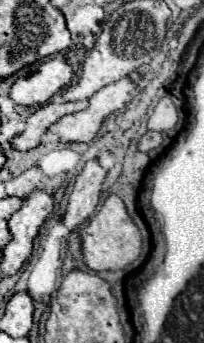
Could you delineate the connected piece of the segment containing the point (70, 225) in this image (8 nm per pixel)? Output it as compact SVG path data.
M88 160L84 170L78 174L64 214L64 224L68 232L82 226L96 210L104 176L106 176L106 170L98 164L98 160Z

